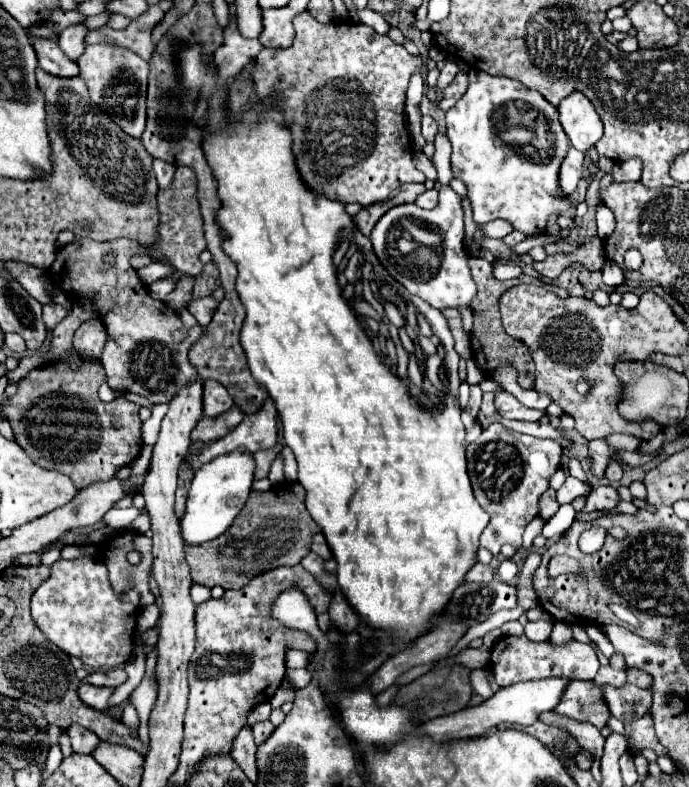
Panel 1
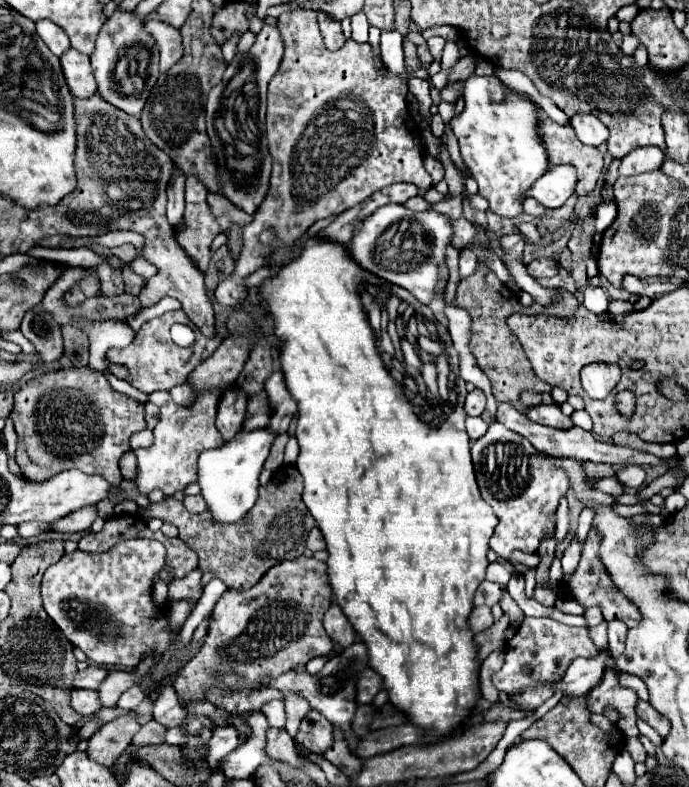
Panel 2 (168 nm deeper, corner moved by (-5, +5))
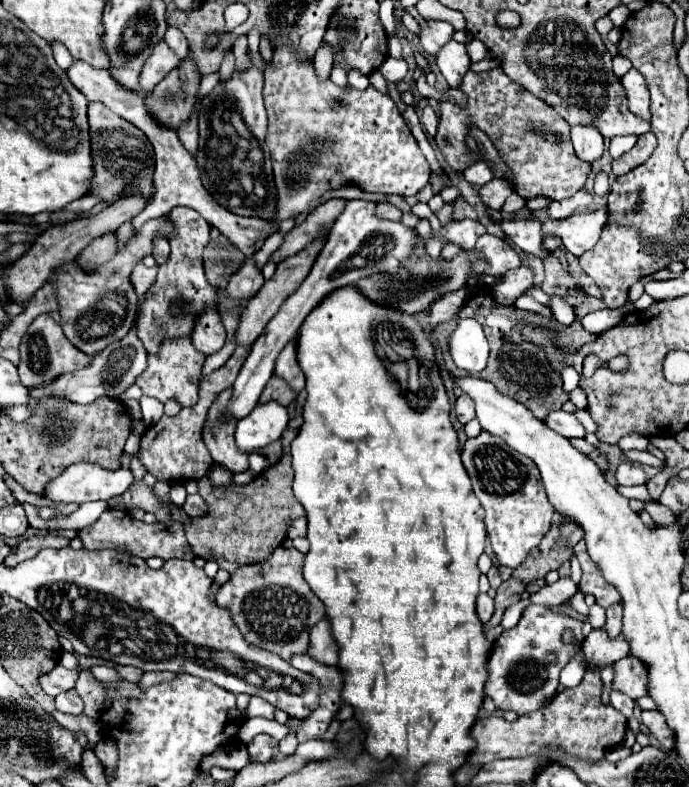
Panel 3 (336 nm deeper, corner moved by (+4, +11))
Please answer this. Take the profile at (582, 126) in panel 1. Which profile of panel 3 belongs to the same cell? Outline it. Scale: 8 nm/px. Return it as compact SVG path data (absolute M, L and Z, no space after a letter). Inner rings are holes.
M571 127L571 143L581 161L593 163L603 155L603 137L593 127Z

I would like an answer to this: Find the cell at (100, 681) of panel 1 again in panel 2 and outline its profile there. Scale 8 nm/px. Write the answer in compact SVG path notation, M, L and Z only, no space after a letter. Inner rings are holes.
M88 665L84 671L78 671L76 679L74 679L74 687L80 689L98 689L102 685L102 681L108 677L108 669L100 667L100 665Z

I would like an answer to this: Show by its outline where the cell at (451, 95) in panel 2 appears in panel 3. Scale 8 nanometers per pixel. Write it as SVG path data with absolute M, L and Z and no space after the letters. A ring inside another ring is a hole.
M499 67L485 73L467 71L459 89L467 95L467 105L457 107L453 103L441 103L441 121L435 137L445 161L455 173L463 173L481 159L467 147L469 125L475 125L493 141L503 163L509 167L507 177L511 179L513 189L523 199L543 195L553 201L563 201L585 185L591 165L577 159L573 153L569 125L553 107L521 89L521 85L511 81Z

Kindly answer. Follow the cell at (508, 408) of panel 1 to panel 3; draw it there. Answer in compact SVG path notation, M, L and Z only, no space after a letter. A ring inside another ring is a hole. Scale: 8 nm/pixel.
M553 411L547 421L549 429L553 429L555 433L567 437L567 439L583 439L587 435L585 427L581 425L581 421L573 415L573 413L565 413L565 411Z

